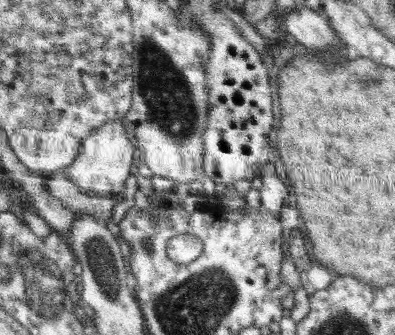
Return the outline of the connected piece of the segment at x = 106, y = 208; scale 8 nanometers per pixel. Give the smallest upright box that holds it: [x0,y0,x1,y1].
[47,173,117,224]

